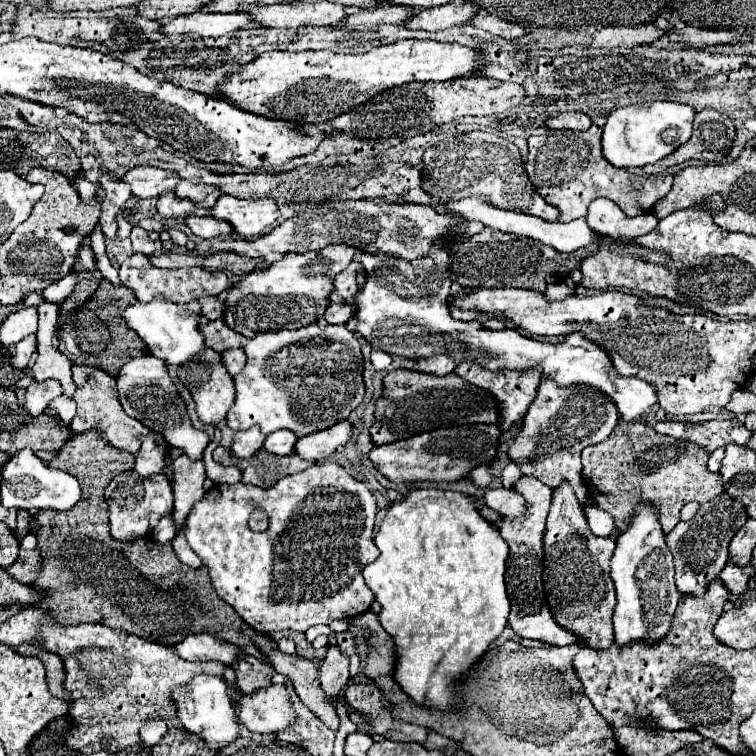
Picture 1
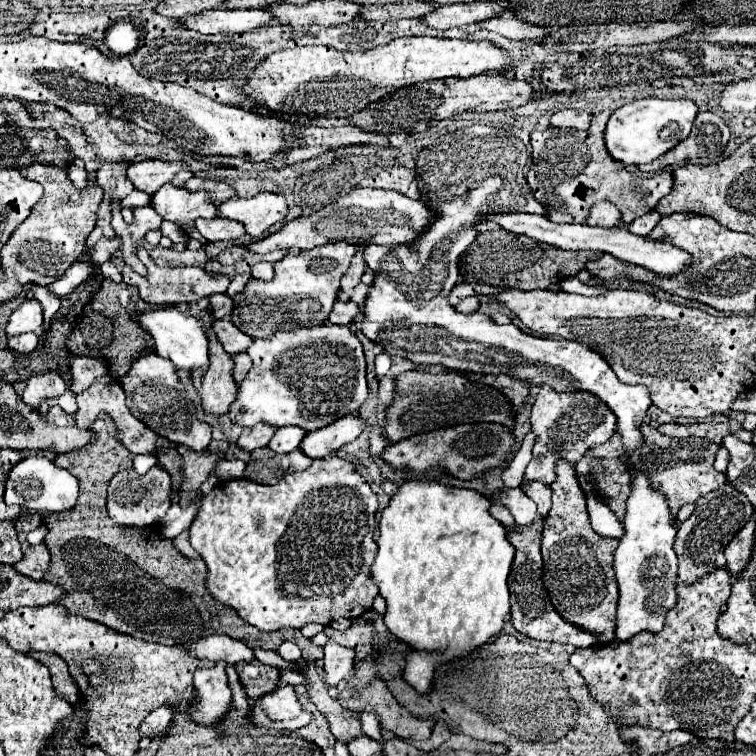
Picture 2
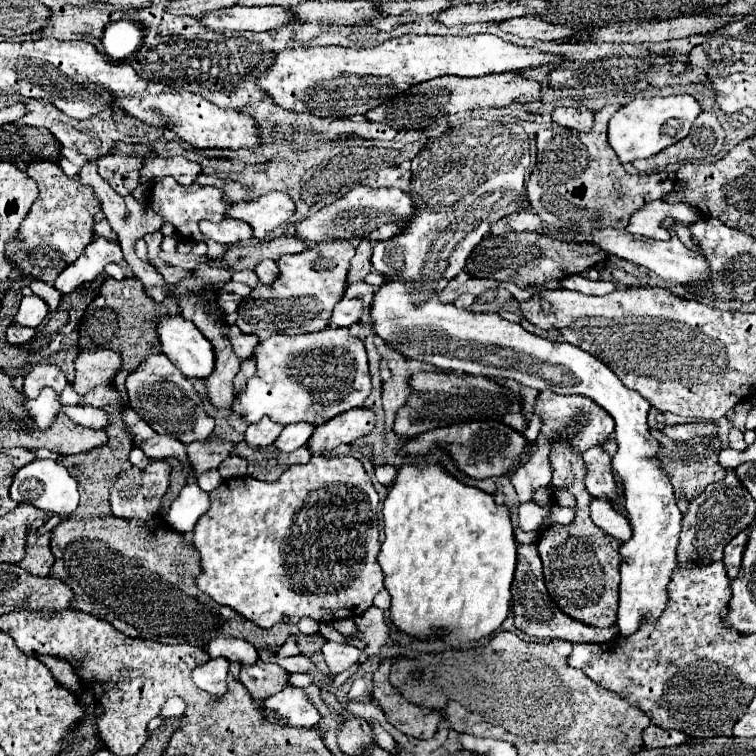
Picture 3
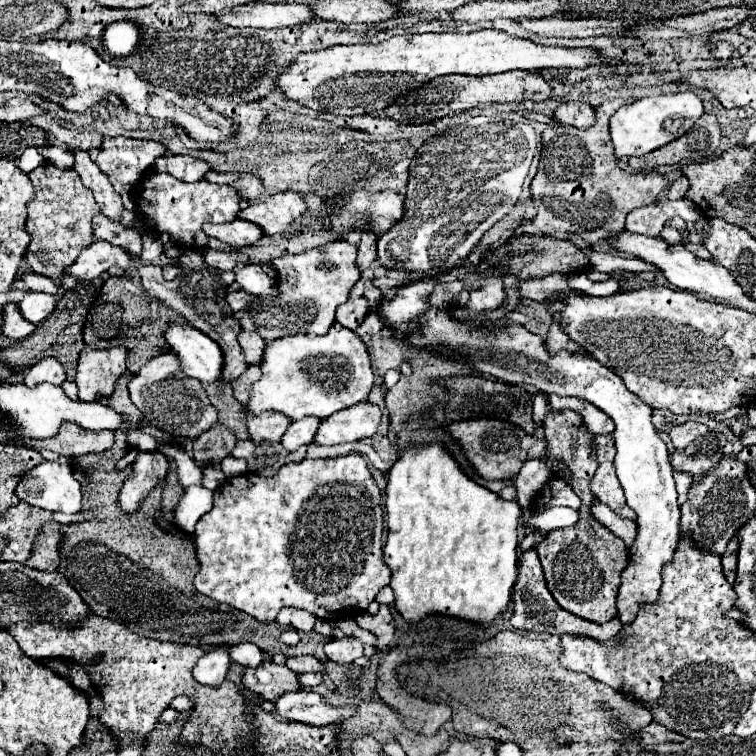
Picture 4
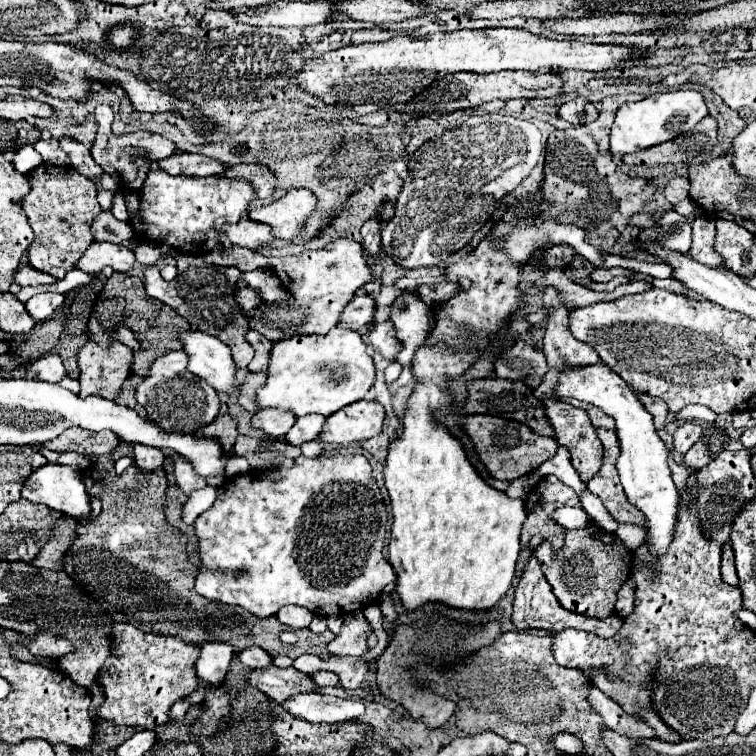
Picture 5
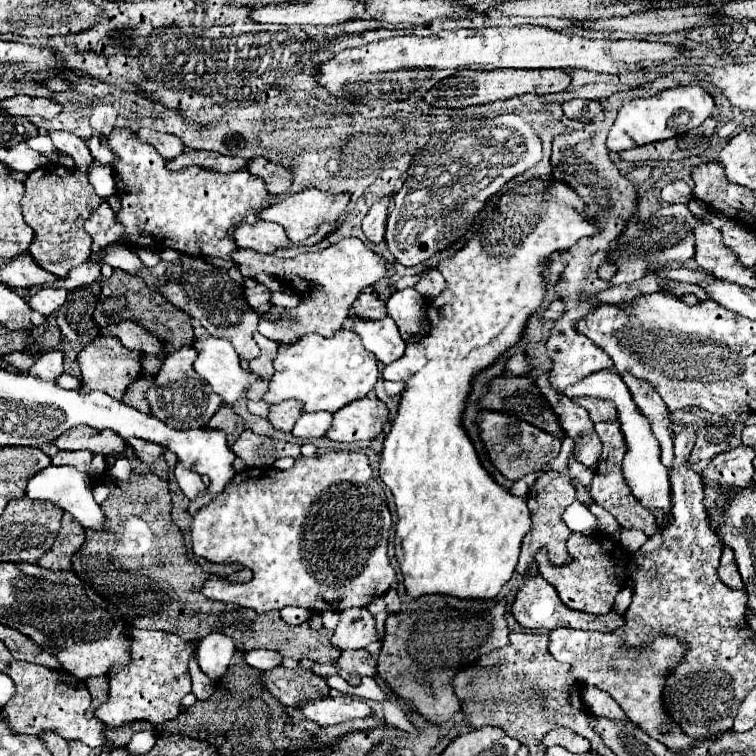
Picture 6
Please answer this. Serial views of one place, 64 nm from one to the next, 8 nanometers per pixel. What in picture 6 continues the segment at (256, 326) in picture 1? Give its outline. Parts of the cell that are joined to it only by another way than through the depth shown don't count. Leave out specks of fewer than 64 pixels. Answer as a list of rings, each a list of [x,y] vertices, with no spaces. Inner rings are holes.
[[[344,238],[336,244],[332,244],[326,250],[318,252],[304,252],[295,258],[278,258],[274,254],[260,254],[254,250],[244,250],[236,248],[230,258],[242,272],[242,276],[250,278],[258,272],[266,272],[272,276],[278,276],[282,284],[292,288],[294,292],[300,292],[300,280],[306,280],[316,286],[314,298],[302,298],[300,306],[296,308],[270,308],[268,312],[262,314],[262,320],[258,324],[258,332],[266,338],[272,338],[274,342],[288,344],[294,342],[296,338],[302,338],[308,332],[316,332],[322,336],[332,336],[338,332],[348,318],[348,308],[350,304],[358,298],[358,294],[378,282],[382,276],[386,276],[386,264],[384,260],[374,254],[362,240],[358,238]]]

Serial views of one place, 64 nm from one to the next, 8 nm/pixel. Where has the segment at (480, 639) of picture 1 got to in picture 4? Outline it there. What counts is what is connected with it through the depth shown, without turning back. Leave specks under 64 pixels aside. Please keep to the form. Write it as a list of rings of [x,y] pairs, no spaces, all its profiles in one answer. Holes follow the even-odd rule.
[[[442,444],[410,446],[392,466],[386,486],[386,524],[388,538],[384,546],[384,564],[390,568],[390,588],[394,590],[394,608],[410,624],[418,624],[430,614],[452,616],[488,628],[494,618],[506,612],[510,592],[518,570],[518,522],[522,508],[506,502],[488,488],[470,480]]]

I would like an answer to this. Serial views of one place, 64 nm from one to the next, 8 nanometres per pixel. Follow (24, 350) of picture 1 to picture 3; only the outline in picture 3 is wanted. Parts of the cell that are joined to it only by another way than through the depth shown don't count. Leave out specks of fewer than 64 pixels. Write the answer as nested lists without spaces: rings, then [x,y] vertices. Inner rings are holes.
[[[12,324],[12,326],[8,328],[6,336],[8,336],[8,342],[10,342],[10,344],[14,344],[14,346],[26,346],[26,344],[30,344],[30,342],[34,340],[36,330],[32,330],[32,328],[16,328],[16,326]]]

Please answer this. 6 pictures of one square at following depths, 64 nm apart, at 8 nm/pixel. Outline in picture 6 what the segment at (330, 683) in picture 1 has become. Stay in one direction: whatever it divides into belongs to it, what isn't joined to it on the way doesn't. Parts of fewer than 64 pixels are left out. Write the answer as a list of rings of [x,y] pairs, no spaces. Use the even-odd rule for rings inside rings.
[[[348,608],[340,612],[340,624],[330,644],[340,650],[362,650],[374,640],[378,640],[378,636],[372,614],[366,608]]]

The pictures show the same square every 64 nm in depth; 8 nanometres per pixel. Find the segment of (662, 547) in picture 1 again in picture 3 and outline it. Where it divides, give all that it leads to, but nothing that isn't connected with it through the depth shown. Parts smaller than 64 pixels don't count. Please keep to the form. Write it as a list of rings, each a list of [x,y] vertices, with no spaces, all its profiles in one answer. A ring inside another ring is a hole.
[[[452,130],[452,136],[456,136],[456,144],[458,144],[458,152],[454,152],[454,158],[460,160],[456,162],[456,166],[460,166],[460,180],[464,180],[464,184],[460,182],[454,188],[454,216],[452,220],[458,222],[436,222],[432,226],[422,226],[422,230],[406,230],[406,234],[402,236],[394,236],[394,240],[388,242],[378,242],[376,244],[376,258],[370,258],[374,270],[378,270],[386,282],[378,288],[378,292],[372,298],[370,304],[370,324],[372,324],[372,332],[376,336],[380,336],[382,340],[386,340],[386,344],[396,350],[398,354],[412,358],[412,360],[420,360],[420,362],[428,362],[432,366],[438,366],[440,370],[450,370],[456,374],[474,374],[474,376],[486,376],[486,378],[504,378],[504,380],[512,380],[518,384],[526,384],[530,388],[536,388],[538,392],[550,388],[552,392],[558,394],[582,394],[592,398],[596,404],[600,404],[602,408],[606,408],[606,412],[610,412],[610,416],[616,422],[616,440],[618,440],[618,452],[612,460],[612,466],[616,468],[624,490],[626,490],[626,518],[630,522],[632,528],[632,538],[622,542],[620,546],[620,604],[618,604],[618,634],[620,636],[630,636],[638,630],[640,620],[644,622],[656,622],[658,616],[664,612],[666,604],[668,604],[668,582],[674,574],[676,568],[676,546],[678,546],[678,534],[680,534],[680,522],[682,522],[682,514],[676,506],[676,498],[672,494],[670,482],[666,480],[666,474],[660,468],[660,462],[656,462],[656,452],[660,448],[660,444],[650,436],[650,428],[646,424],[646,416],[650,410],[650,402],[636,390],[626,388],[618,376],[614,376],[614,372],[596,356],[590,356],[588,352],[584,352],[582,348],[570,344],[570,342],[552,342],[540,336],[534,336],[530,332],[526,332],[520,324],[514,322],[506,322],[502,320],[498,314],[490,314],[490,312],[462,312],[458,310],[454,304],[442,304],[440,302],[440,292],[448,286],[450,280],[454,280],[460,270],[464,268],[470,252],[474,250],[474,246],[482,240],[482,236],[486,236],[490,232],[490,224],[500,220],[500,212],[492,212],[494,206],[500,208],[500,200],[486,200],[486,204],[490,204],[490,210],[484,216],[484,198],[480,200],[480,196],[484,196],[484,184],[486,190],[490,190],[490,198],[492,192],[496,194],[496,190],[502,196],[502,218],[510,216],[514,212],[522,212],[526,208],[532,208],[530,202],[526,200],[526,170],[530,166],[530,150],[524,146],[522,140],[522,148],[520,142],[516,144],[516,140],[512,138],[502,138],[494,136],[480,136],[480,132],[472,134],[472,130]],[[472,156],[482,156],[486,158],[486,178],[484,174],[480,174],[476,170],[476,174],[472,172]]]

